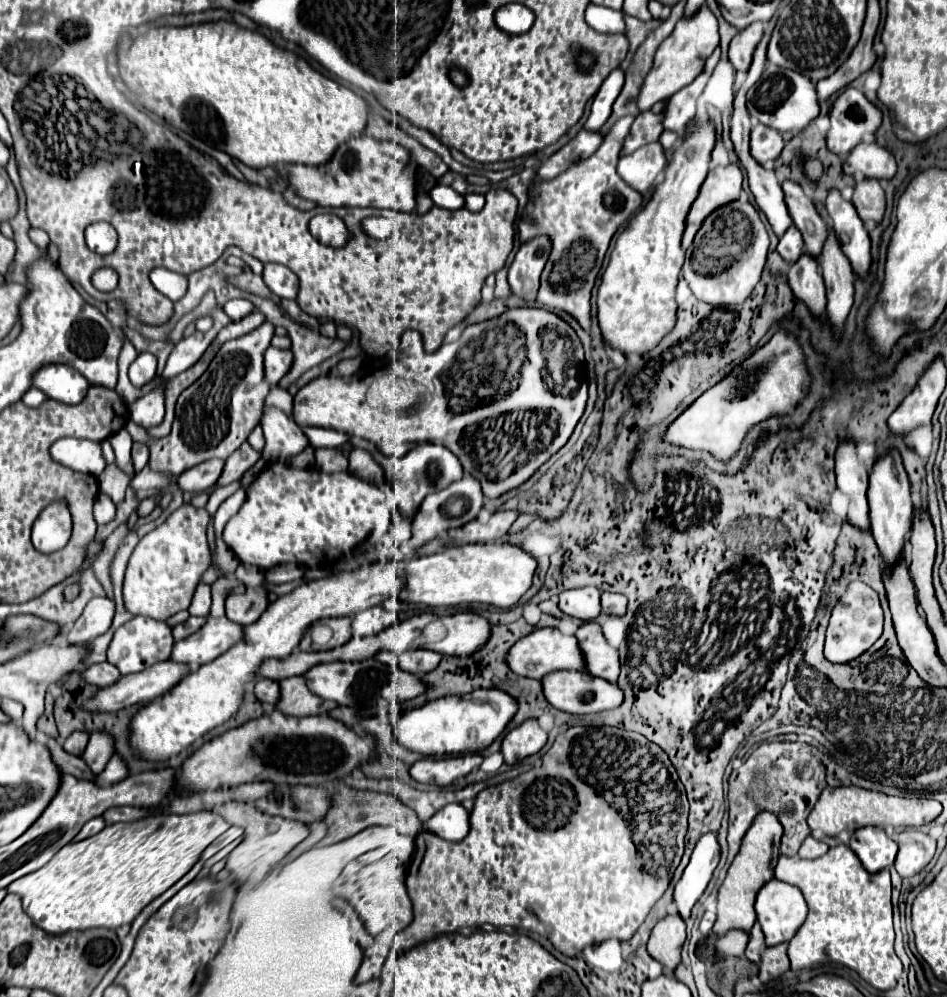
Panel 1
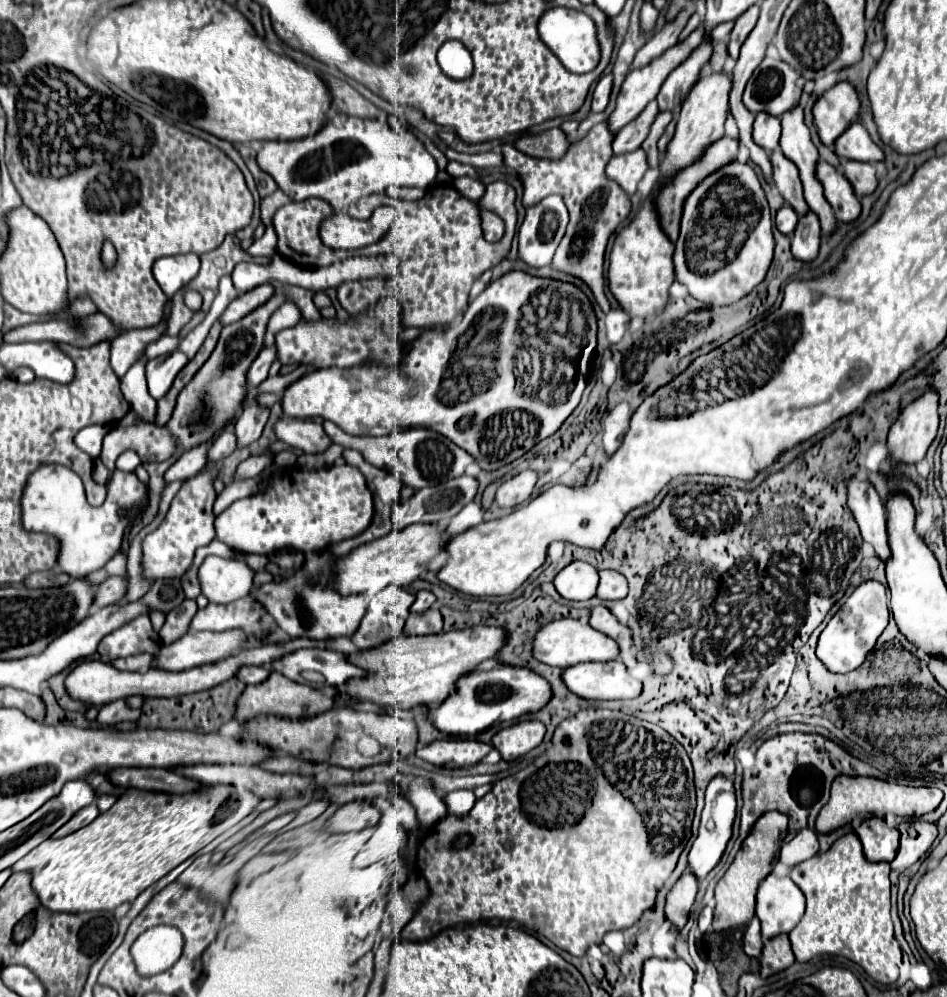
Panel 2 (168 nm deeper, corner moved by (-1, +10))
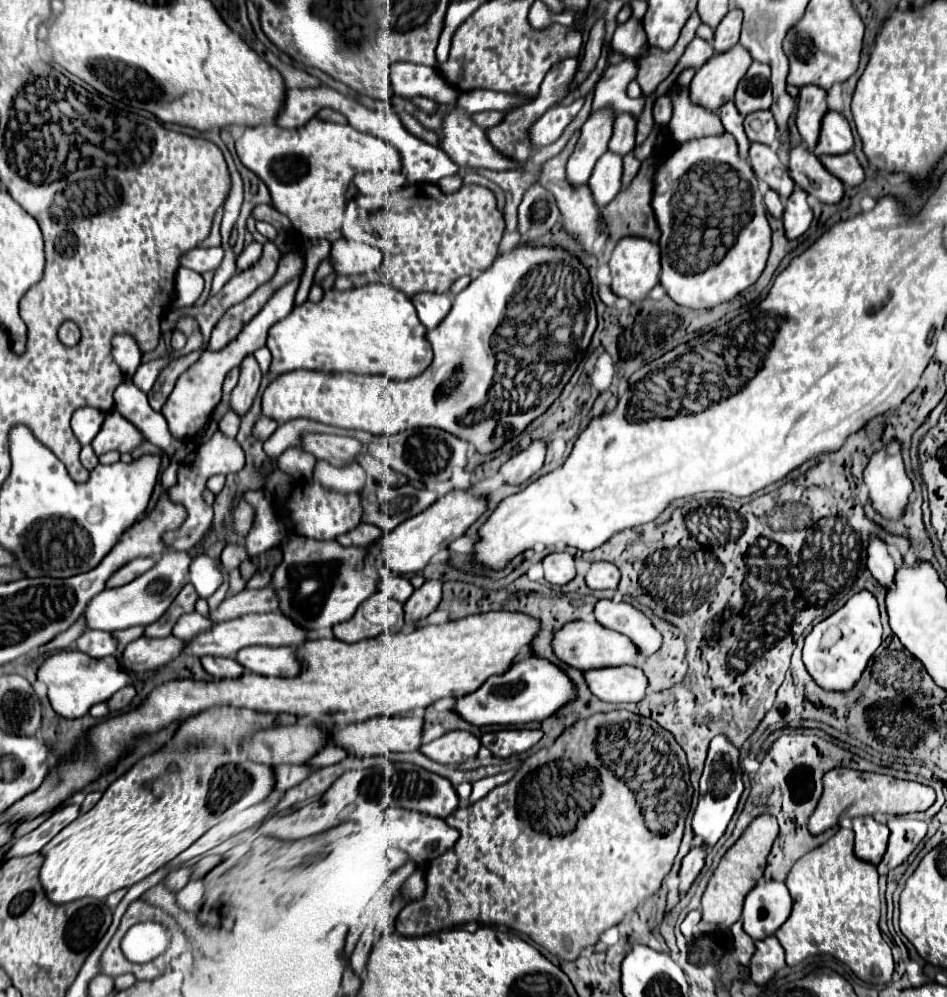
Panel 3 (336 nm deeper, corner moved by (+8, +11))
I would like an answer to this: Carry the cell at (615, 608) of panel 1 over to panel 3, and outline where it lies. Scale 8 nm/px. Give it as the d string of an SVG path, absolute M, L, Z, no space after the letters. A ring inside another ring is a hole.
M605 561L593 563L591 569L587 571L585 581L591 589L617 589L619 569L613 563L605 563Z

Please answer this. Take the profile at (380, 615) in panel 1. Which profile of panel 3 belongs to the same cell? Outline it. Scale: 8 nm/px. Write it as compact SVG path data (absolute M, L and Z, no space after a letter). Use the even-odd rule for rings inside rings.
M383 573L379 589L383 593L387 593L387 597L395 597L401 603L405 603L411 597L411 593L413 593L411 581L407 577L399 577L395 573Z

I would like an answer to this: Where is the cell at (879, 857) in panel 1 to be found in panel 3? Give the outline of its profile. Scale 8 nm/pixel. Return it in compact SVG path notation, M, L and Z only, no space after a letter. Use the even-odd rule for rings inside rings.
M855 817L853 831L855 831L855 857L879 865L889 839L887 825L877 823L873 817Z

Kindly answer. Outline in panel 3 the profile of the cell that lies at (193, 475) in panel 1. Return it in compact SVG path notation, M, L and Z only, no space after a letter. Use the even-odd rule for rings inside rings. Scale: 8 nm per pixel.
M229 409L229 411L225 413L225 417L221 419L221 423L219 423L219 429L221 429L225 435L235 437L237 431L239 431L239 419L241 419L241 417L239 417L233 409Z

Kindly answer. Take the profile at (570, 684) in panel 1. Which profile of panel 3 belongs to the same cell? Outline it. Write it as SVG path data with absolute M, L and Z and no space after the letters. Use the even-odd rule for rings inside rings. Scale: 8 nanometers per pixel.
M605 667L585 671L593 695L607 703L637 703L645 697L649 681L639 667Z

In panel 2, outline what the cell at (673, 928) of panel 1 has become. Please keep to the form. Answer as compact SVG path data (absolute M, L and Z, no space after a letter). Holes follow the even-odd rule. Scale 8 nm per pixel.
M686 874L682 876L674 886L672 890L668 892L668 898L666 898L666 920L680 932L686 922L688 922L688 914L690 914L690 908L694 904L694 898L696 898L696 892L698 892L698 882L696 878L692 878L692 874Z

